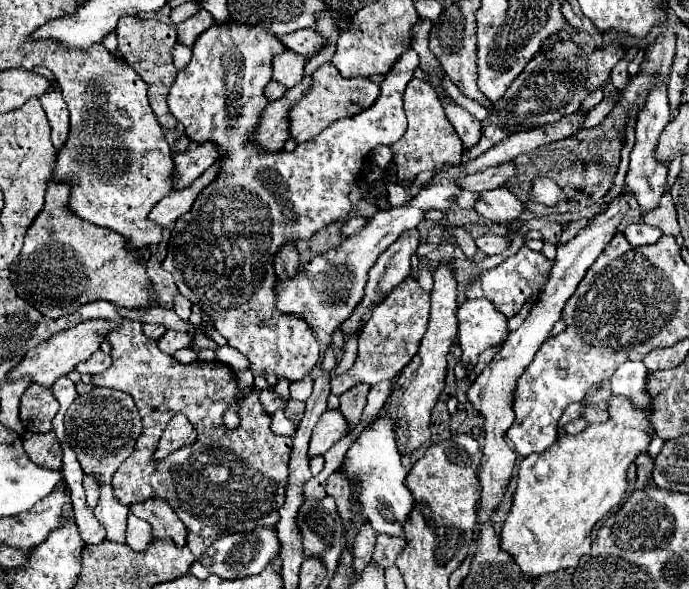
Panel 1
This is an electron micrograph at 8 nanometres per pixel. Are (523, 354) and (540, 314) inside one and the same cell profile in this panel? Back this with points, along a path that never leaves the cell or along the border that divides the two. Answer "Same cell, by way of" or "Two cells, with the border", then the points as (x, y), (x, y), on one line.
Same cell, by way of (531, 334)

